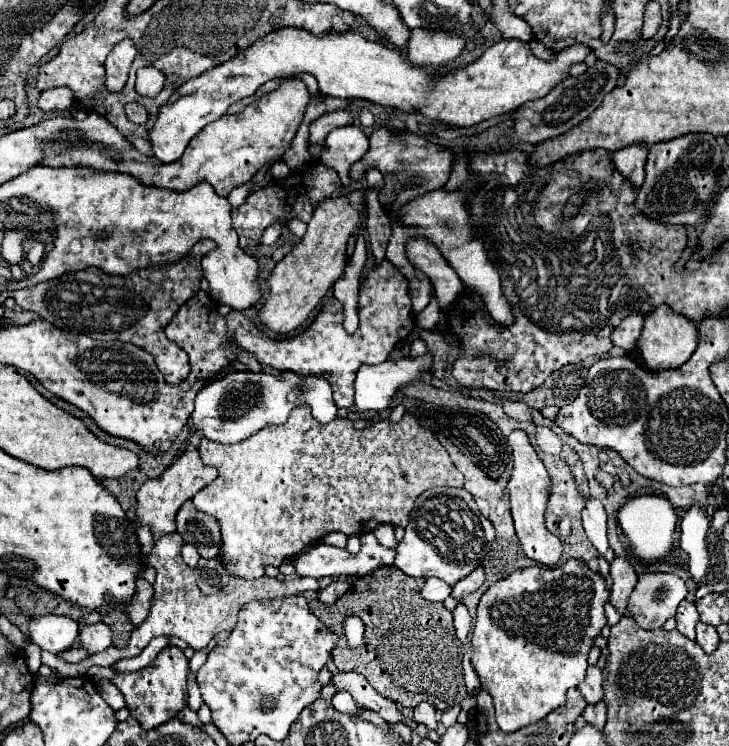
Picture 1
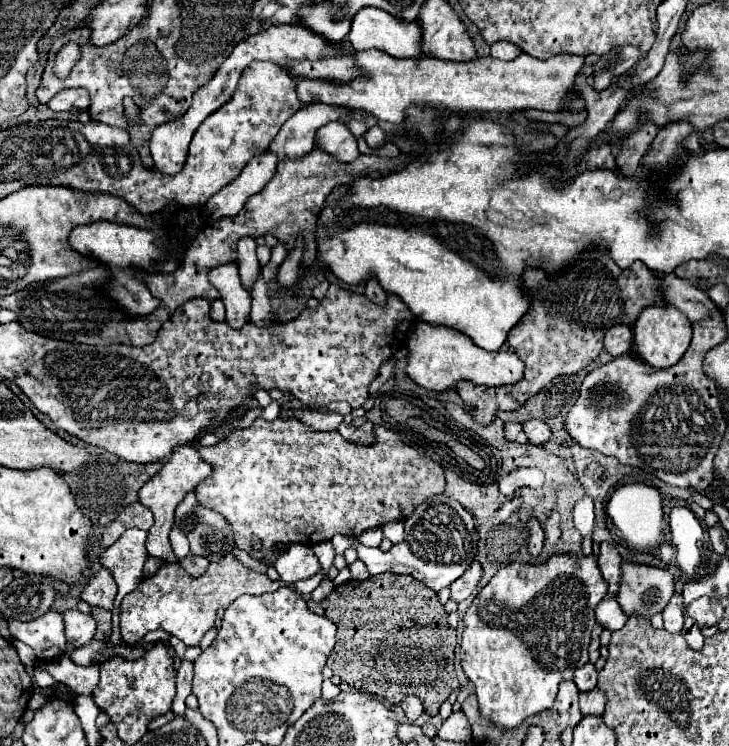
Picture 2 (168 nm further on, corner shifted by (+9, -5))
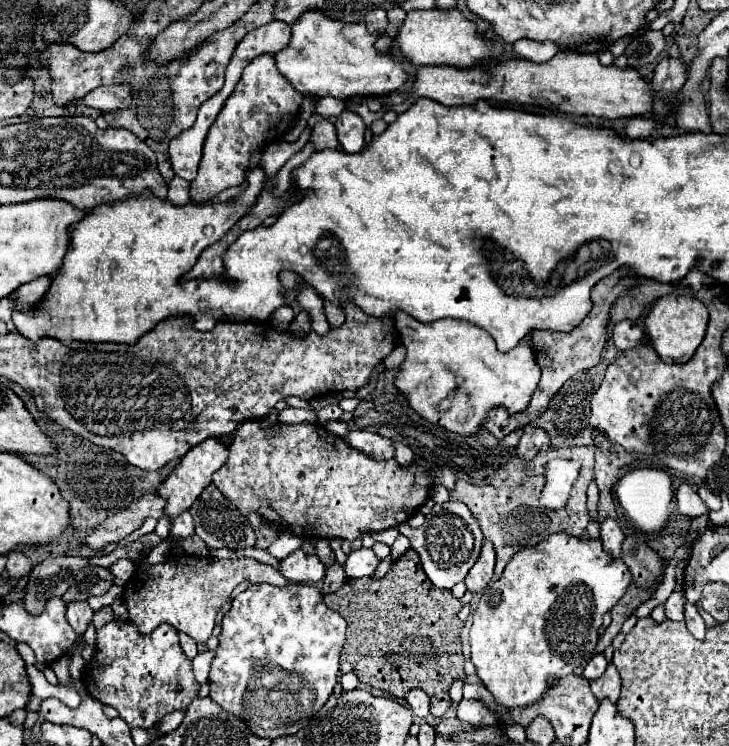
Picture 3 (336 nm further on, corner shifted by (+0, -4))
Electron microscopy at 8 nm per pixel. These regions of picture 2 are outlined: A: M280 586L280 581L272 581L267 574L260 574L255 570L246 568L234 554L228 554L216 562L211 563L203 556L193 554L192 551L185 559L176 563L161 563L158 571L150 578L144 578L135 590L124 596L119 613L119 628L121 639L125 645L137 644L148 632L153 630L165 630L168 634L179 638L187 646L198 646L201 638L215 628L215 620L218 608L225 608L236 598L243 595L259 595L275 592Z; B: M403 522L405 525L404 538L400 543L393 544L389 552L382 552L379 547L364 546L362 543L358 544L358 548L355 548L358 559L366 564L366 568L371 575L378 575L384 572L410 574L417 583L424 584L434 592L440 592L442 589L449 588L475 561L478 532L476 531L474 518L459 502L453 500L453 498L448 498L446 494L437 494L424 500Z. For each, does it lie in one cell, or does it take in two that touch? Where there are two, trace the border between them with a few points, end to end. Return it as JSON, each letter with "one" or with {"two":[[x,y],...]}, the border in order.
{"A":{"two":[[180,562],[186,571],[194,577],[201,575],[210,562]]},"B":"one"}

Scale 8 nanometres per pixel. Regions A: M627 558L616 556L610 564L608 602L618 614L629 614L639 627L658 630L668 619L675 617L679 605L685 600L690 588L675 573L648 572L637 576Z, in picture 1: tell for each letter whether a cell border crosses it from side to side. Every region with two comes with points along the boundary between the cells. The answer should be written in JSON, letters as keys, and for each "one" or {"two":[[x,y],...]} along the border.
{"A":{"two":[[638,576],[627,604],[628,613]]}}

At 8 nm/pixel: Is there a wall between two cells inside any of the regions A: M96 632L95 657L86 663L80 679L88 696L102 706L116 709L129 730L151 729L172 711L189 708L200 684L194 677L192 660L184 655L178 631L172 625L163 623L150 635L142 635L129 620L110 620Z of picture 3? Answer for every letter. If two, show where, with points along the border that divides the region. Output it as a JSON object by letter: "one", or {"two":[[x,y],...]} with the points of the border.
{"A":"one"}

